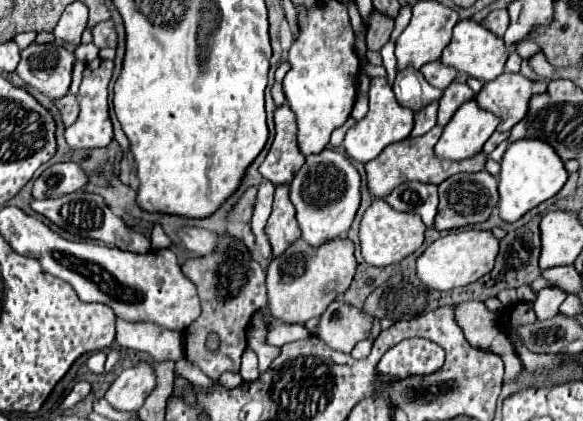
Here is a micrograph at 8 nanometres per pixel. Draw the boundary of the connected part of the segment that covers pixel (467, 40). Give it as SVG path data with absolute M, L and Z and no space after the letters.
M464 19L464 21L458 21L458 25L454 27L454 37L452 37L450 45L444 49L440 61L444 65L456 69L458 73L466 73L480 81L492 81L504 73L504 63L506 63L508 55L510 53L506 49L506 43L498 35L494 35L492 31L488 31L486 27L482 27L480 23L476 23L472 19Z

